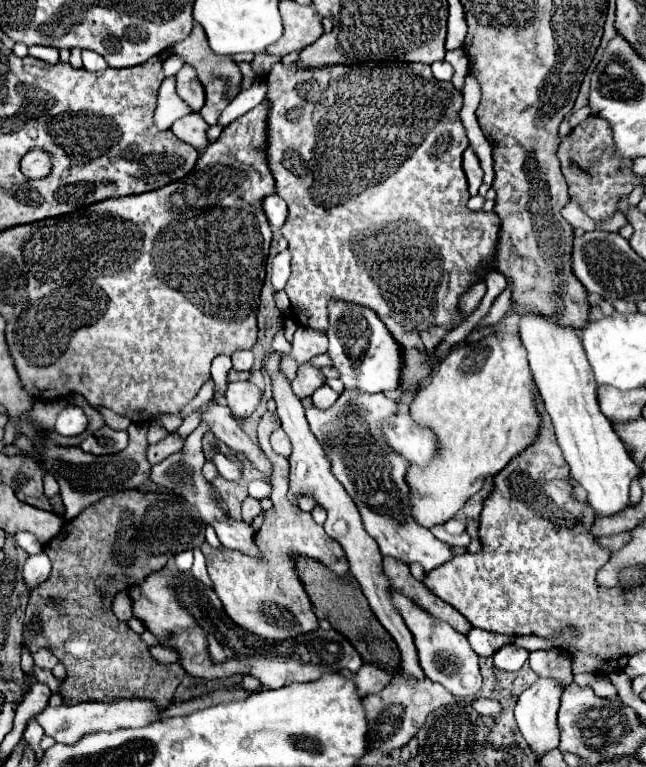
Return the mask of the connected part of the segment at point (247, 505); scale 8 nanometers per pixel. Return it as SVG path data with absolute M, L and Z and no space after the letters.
M246 498L246 500L242 502L242 520L244 520L244 522L252 524L252 520L254 520L260 512L262 512L262 508L260 508L260 502L258 502L258 500Z

